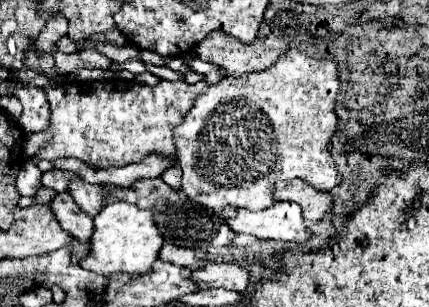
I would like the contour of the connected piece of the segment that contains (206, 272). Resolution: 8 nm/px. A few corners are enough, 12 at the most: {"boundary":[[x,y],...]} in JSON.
{"boundary":[[208,263],[192,271],[200,289],[244,291],[246,267]]}

